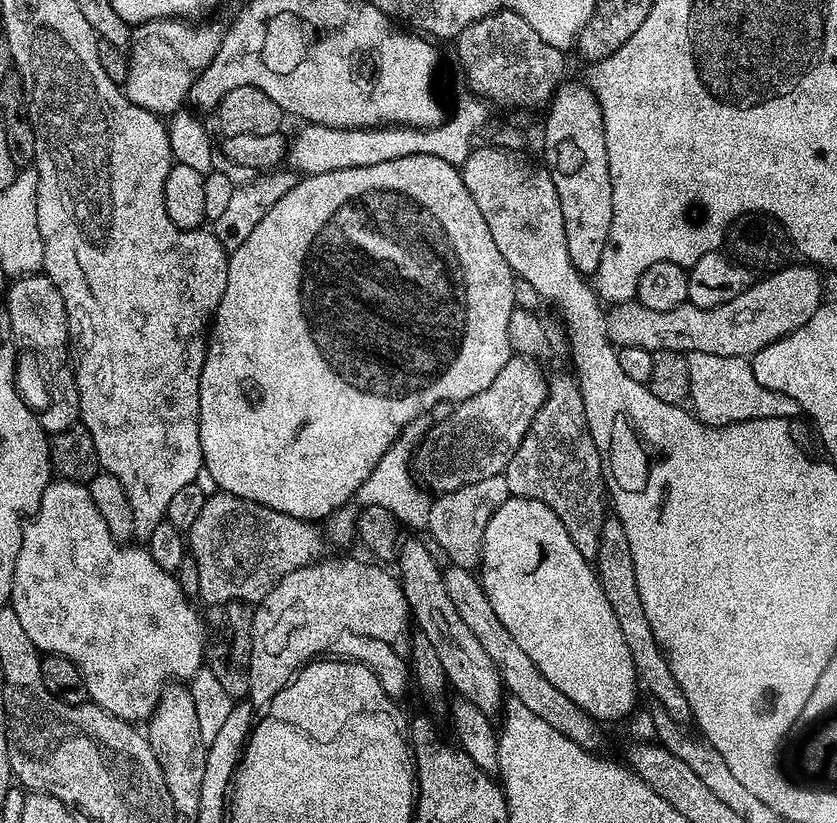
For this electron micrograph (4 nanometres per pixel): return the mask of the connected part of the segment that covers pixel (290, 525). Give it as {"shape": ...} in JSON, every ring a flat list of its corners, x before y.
{"shape":[[217,491,215,495,207,497,202,506,202,511,198,514,198,519,194,521,194,526,190,526,186,533,186,548,194,558,194,562,198,566,198,586,199,599,205,601,205,605,225,604,228,601,241,600,246,605,255,606,261,600,266,598,266,594,270,594,270,590,274,590,274,586,278,586,278,582,282,582,282,578,286,578,286,574,290,574,294,570,298,570,307,564,314,564,317,560,325,555,324,544,326,545,326,536,323,531,320,532,315,523,310,520,299,520,288,514,282,514,278,510,270,510,266,506,262,506,258,502,250,502,243,500,237,496,230,495,228,492]]}

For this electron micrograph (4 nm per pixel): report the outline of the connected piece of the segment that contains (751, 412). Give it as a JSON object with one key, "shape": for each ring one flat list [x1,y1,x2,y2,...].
{"shape":[[687,353,690,366,690,390,694,398,694,415,703,424,717,428,723,424,737,424,758,418,778,418,791,421,801,415,798,402,781,392,766,390,754,378,751,363,743,356,719,356,718,354]]}

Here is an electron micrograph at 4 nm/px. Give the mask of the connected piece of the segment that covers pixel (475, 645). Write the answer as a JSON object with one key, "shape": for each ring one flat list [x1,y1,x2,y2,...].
{"shape":[[401,539,398,544,398,561,400,572,398,579,406,594,411,619,415,627,427,635,435,653,445,670,447,683,456,687,457,697,474,702,478,710,487,716,495,717,504,707,506,689,500,671,490,662,490,654,482,650,482,642,474,638,474,633,466,622,462,622,462,614,458,614,454,602,450,602,450,594,446,594,446,582,441,565,436,565,434,557,420,540]]}

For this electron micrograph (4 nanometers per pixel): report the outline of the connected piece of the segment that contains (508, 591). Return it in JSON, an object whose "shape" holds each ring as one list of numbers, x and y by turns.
{"shape":[[516,496,502,502,502,506,498,506,498,510,490,518,490,522,486,522,486,534,482,542,478,565,478,579,484,588,486,598,490,598,490,606,494,606,494,614,498,614,498,622,502,622,502,626,506,626,506,630,510,630,514,642,518,642,518,646,522,646,522,651,530,658,530,662,534,662,540,673,550,682,554,682,554,686,558,686,558,690,562,690,562,694,566,694,566,698,570,698,570,702,574,702,597,722,620,719,623,721,632,715,633,709,638,704,636,701,638,681,634,670,634,658,630,658,630,646,626,646,626,638,622,635,622,629,618,627,618,618,614,618,614,610,610,610,610,602,606,599,606,590,602,590,595,567,588,558,579,553,565,527,558,520,558,515,554,514,549,506,540,501,530,501,524,497]]}

